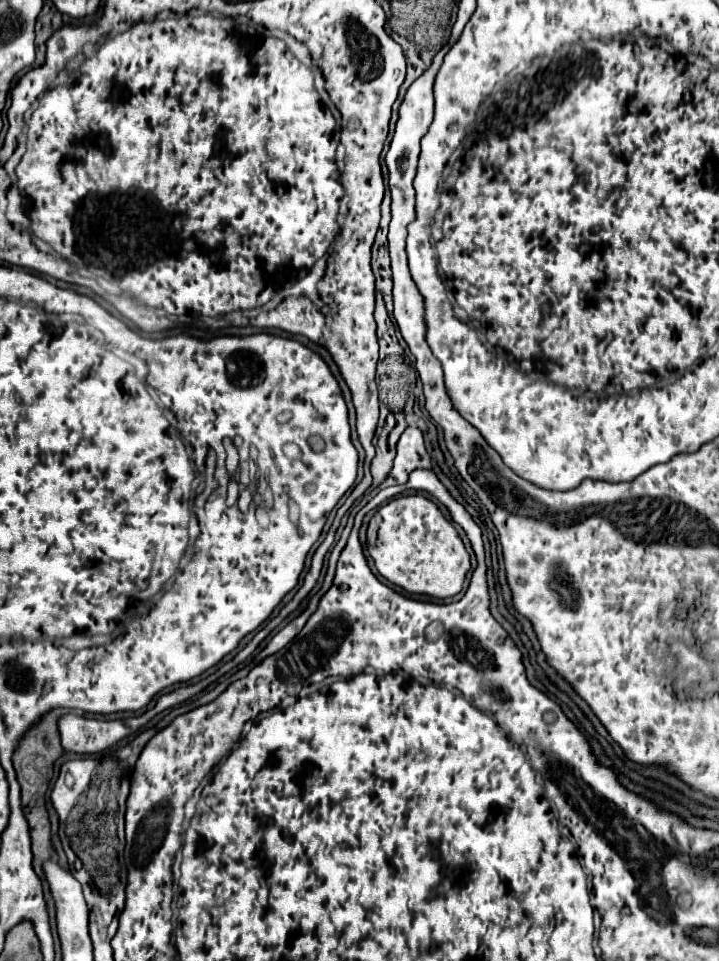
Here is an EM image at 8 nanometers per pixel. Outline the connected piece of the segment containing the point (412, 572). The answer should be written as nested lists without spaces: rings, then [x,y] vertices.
[[[409,495],[409,497],[393,499],[377,511],[375,521],[377,521],[377,527],[369,529],[369,537],[373,541],[369,541],[367,553],[371,555],[371,559],[375,563],[375,569],[389,583],[405,589],[407,593],[429,595],[429,597],[435,597],[435,599],[447,599],[447,597],[453,597],[461,591],[465,575],[471,567],[469,553],[467,553],[463,541],[459,539],[455,527],[443,517],[443,513],[437,509],[437,505],[433,501],[429,501],[423,495]]]

